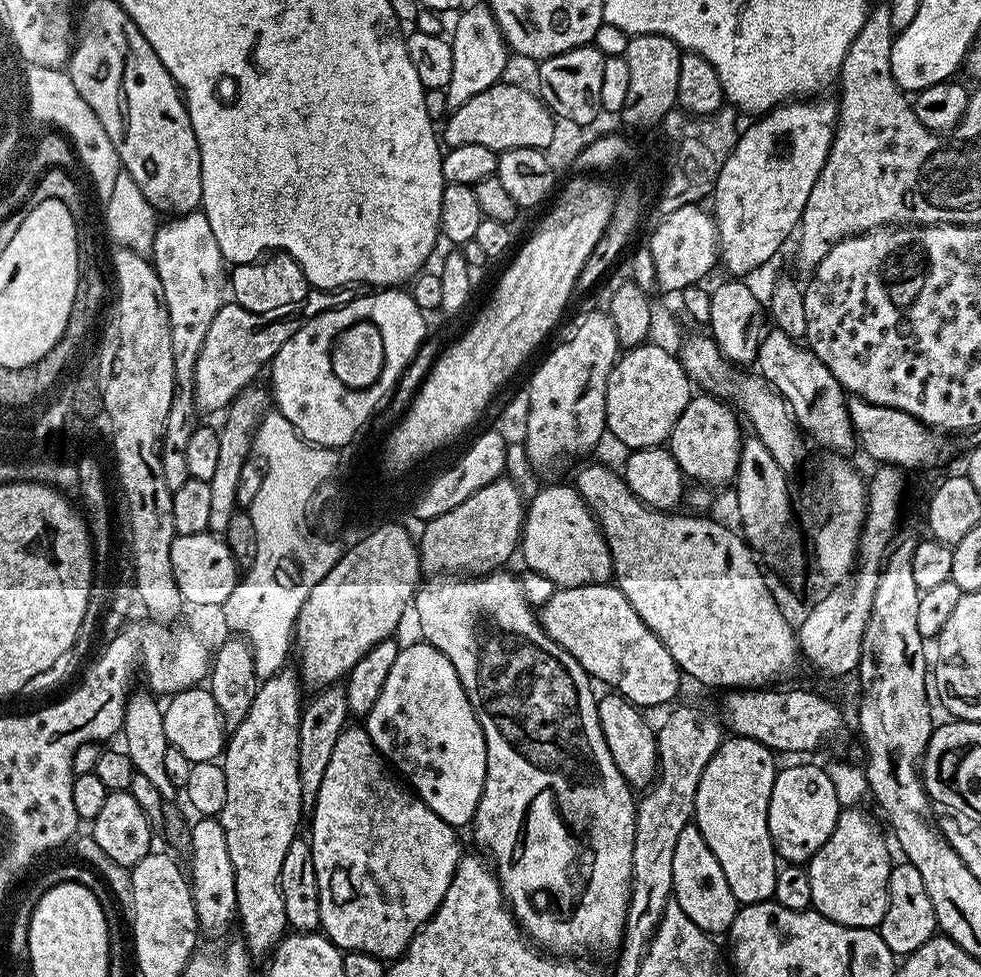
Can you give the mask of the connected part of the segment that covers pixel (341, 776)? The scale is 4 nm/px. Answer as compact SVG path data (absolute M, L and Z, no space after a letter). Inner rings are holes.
M360 726L360 728L345 727L338 738L334 750L331 751L330 762L327 763L322 786L318 789L316 804L310 809L310 815L312 815L310 843L312 846L312 857L314 858L314 874L318 874L320 928L323 935L327 936L333 945L344 952L369 953L371 956L376 956L383 960L399 959L405 949L408 948L409 942L424 927L424 923L436 913L442 898L446 898L446 890L450 890L450 882L454 878L454 870L458 866L462 855L460 840L456 837L459 836L457 829L451 828L446 822L442 822L442 818L438 818L438 814L434 814L434 810L430 810L430 806L426 806L426 802L422 802L419 796L409 791L393 775L384 757L381 756L379 750L374 746L367 727L364 726Z

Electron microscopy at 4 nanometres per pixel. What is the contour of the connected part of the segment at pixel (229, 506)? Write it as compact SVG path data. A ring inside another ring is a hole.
M256 387L243 388L233 398L223 413L224 425L219 425L218 428L218 463L214 465L214 474L207 481L210 486L209 533L223 534L226 526L230 526L230 518L238 511L236 503L238 477L242 474L242 466L249 460L253 451L252 437L256 435L256 428L270 408L269 389Z

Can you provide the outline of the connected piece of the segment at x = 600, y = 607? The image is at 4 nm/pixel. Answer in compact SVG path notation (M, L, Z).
M615 583L557 587L550 602L539 605L538 619L542 630L546 630L546 634L554 638L558 646L562 646L562 650L569 652L593 681L601 680L602 683L609 684L613 693L624 696L637 708L649 710L648 708L660 708L663 704L671 705L671 700L679 694L680 680L682 681L680 667L674 658L670 658L670 650L666 650L663 642L648 629L646 622L634 614L634 606L626 602L626 594L622 594Z

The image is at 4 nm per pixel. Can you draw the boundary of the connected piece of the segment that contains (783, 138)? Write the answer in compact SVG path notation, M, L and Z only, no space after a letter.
M835 99L807 102L789 102L765 112L757 124L752 124L741 131L738 142L718 174L716 190L710 204L716 207L716 239L718 241L718 260L724 268L736 278L747 277L747 272L768 264L776 256L776 251L788 240L788 235L800 227L802 210L806 210L806 198L814 190L822 166L828 161L832 135L836 132L838 104Z

